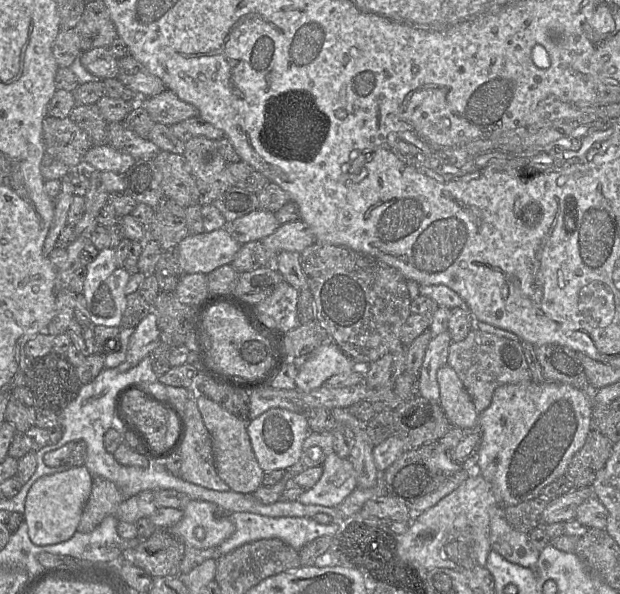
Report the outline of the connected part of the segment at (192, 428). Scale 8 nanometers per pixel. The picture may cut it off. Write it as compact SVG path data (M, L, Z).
M195 396L185 404L183 434L175 451L181 455L179 476L190 483L216 490L230 491L230 487L218 476L213 455L211 436L197 407Z

